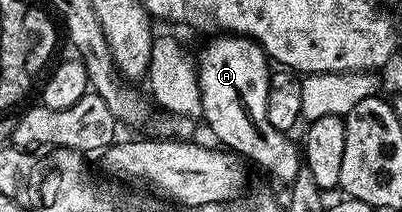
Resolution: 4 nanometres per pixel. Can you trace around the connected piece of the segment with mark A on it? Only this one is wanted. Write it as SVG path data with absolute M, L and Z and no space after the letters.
M222 34L199 53L198 83L201 86L204 122L209 122L216 142L250 164L258 163L273 179L293 184L303 165L303 155L286 132L267 121L267 93L271 60L254 39Z

